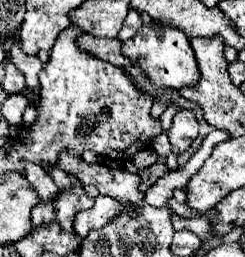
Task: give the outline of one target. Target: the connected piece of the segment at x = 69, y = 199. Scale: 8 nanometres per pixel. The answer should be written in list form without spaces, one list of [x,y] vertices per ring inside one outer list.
[[[72,185],[66,189],[60,189],[60,195],[56,197],[54,213],[58,217],[58,223],[64,229],[72,229],[72,221],[78,211],[88,209],[92,205],[92,197],[86,195],[82,185]]]

